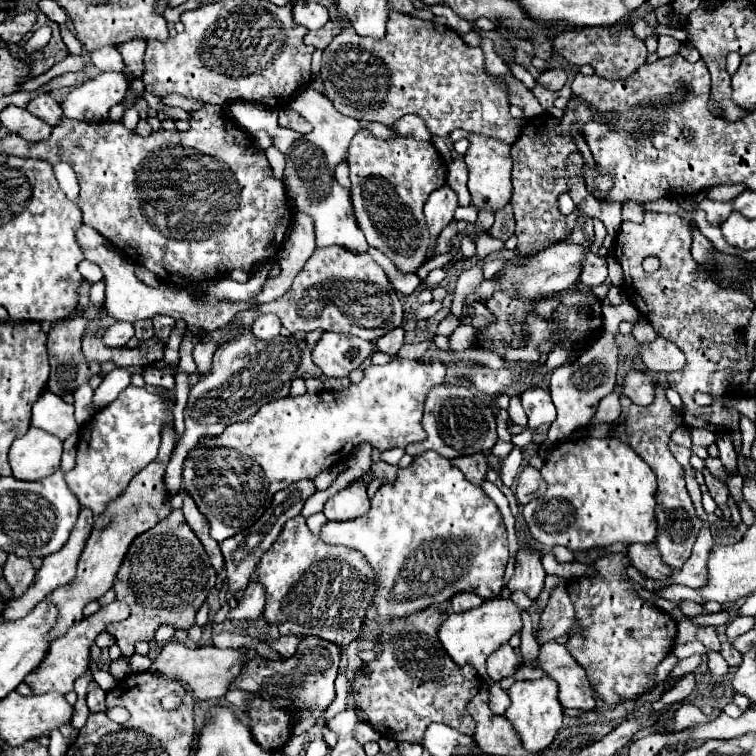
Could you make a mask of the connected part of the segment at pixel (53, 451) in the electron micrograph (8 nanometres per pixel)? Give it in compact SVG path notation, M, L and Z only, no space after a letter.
M29 428L25 436L17 438L9 450L9 464L17 480L41 480L61 464L63 442L57 436L39 428Z

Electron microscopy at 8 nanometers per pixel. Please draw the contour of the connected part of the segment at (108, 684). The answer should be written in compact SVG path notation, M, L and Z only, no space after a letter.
M91 662L91 671L94 681L106 692L113 690L113 688L115 688L114 686L119 682L119 680L114 678L109 672L98 669L93 662Z

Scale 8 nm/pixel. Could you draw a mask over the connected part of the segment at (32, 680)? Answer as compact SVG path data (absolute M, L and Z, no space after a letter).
M115 600L115 602L107 604L107 606L103 606L99 612L83 618L79 624L75 624L75 628L69 628L65 636L61 636L61 638L51 642L49 652L45 654L41 664L33 672L29 672L25 676L25 684L33 690L33 694L45 694L45 692L51 692L51 690L55 690L59 694L71 692L75 678L79 678L89 668L89 648L91 648L95 636L105 632L107 624L125 620L129 616L129 612L131 610L129 610L129 606L125 602Z

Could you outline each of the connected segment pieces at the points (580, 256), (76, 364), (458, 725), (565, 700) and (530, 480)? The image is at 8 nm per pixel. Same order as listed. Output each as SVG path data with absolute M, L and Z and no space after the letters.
M555 244L535 256L529 256L525 260L521 260L521 264L515 264L515 266L509 266L505 268L505 274L499 278L499 280L485 280L477 292L477 296L489 300L493 296L493 292L497 288L513 294L517 290L519 296L523 298L529 298L529 300L535 300L543 294L553 294L553 292L561 292L565 290L567 286L575 284L581 276L581 268L583 268L583 262L585 262L585 254L587 254L587 248L583 244Z
M71 314L67 320L61 320L59 324L55 324L49 334L47 334L47 352L49 352L49 362L51 362L51 376L49 376L49 390L57 396L65 396L71 394L73 390L77 390L83 382L89 382L89 378L93 374L101 372L99 364L87 364L87 360L83 360L83 352L81 352L81 336L85 332L87 326L87 318L83 316L75 316Z
M431 606L423 612L403 616L403 620L391 620L383 628L383 640L375 646L377 656L367 664L363 676L353 680L353 696L363 710L367 722L383 738L391 738L397 744L421 744L423 732L429 724L439 722L461 734L475 732L475 720L467 712L467 704L481 688L481 678L471 666L457 666L443 646L439 644L437 630L449 612Z
M557 642L541 644L541 668L549 678L559 684L559 702L563 708L577 708L577 710L595 710L595 694L591 692L591 684L585 670L573 660L569 650Z
M525 466L517 480L517 492L515 492L517 500L521 504L527 504L533 498L539 498L545 490L547 490L547 482L543 480L541 472L535 470L533 466Z

